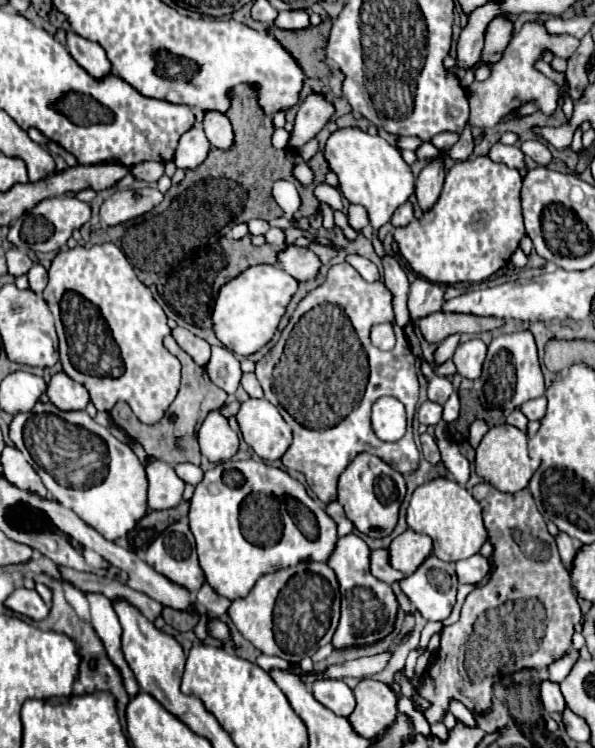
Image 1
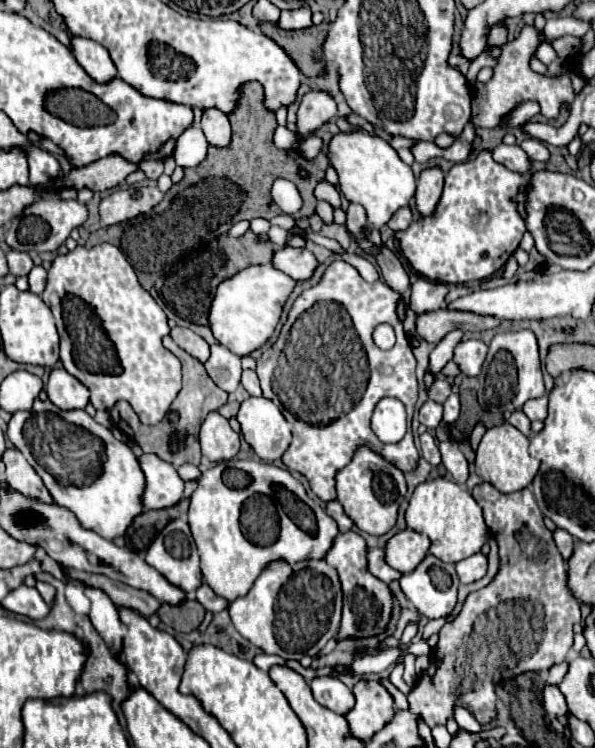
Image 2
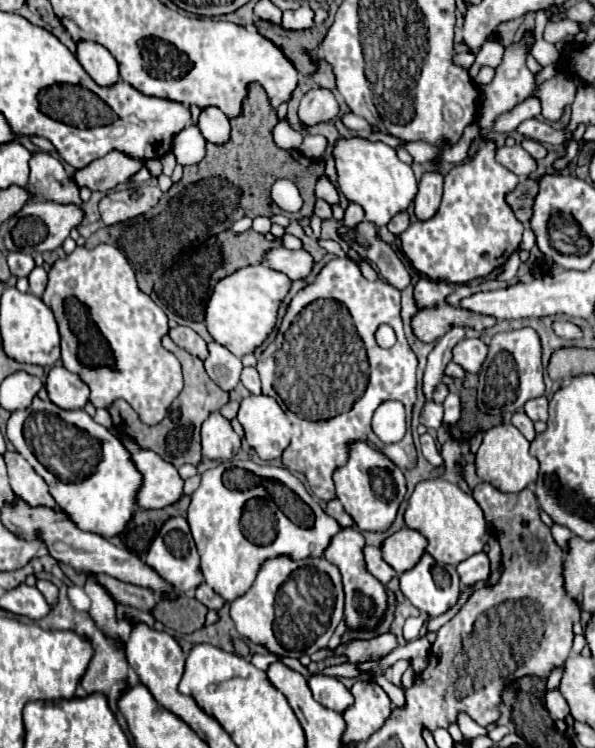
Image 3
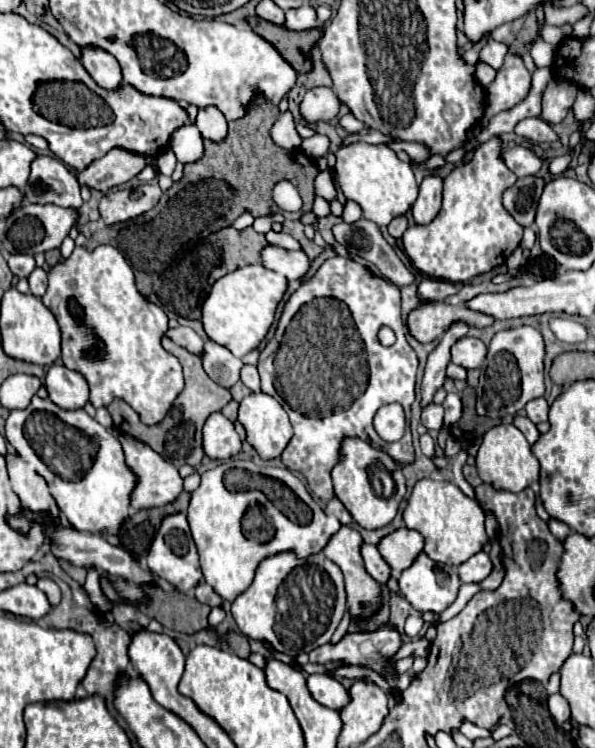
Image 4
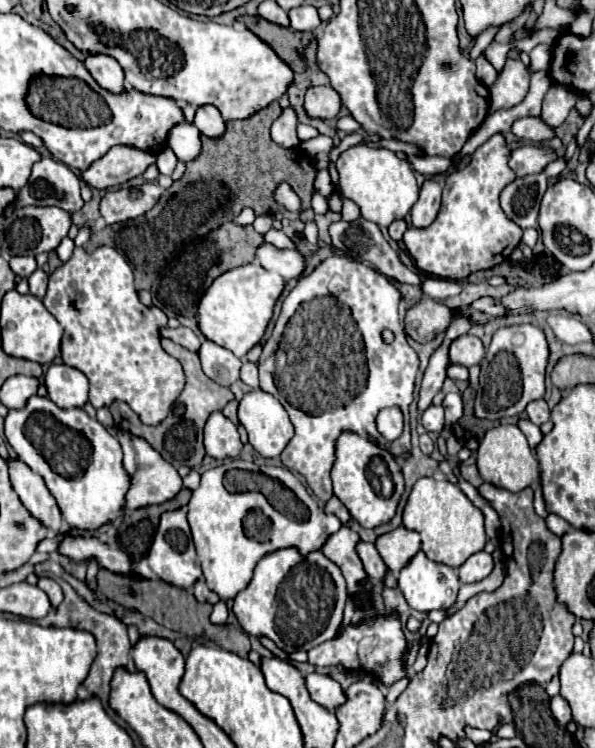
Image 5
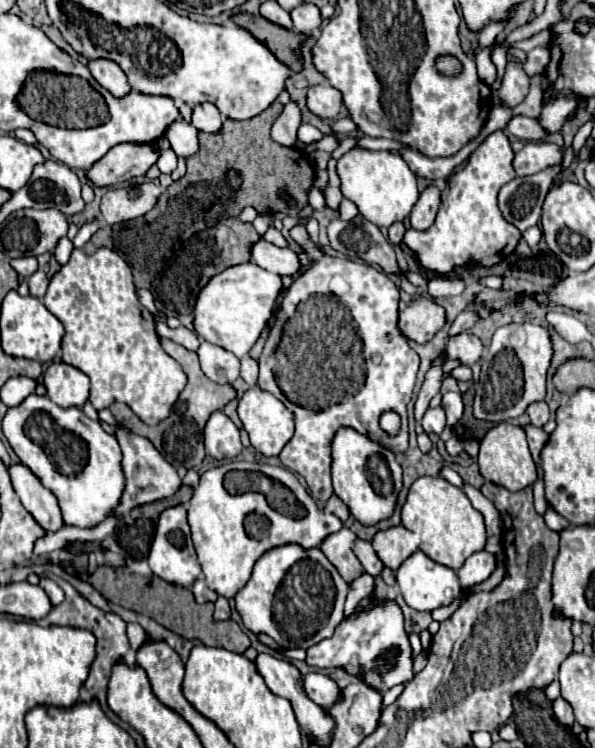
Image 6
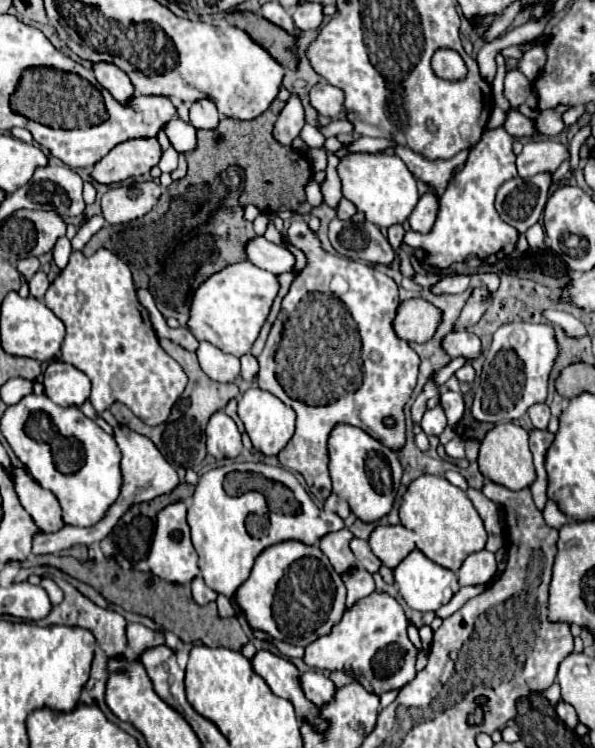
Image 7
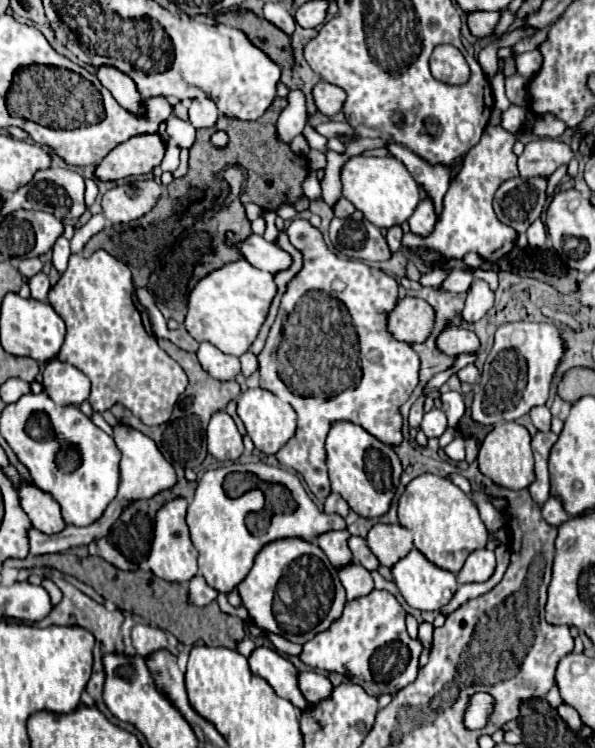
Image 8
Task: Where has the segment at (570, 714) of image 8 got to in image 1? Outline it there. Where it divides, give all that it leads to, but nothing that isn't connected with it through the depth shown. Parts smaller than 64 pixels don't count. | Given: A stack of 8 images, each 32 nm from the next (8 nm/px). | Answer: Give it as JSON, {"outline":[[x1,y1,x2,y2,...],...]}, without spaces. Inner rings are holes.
{"outline":[[542,680,542,684,540,684,540,700,542,700,544,710,548,714,552,714,552,716,558,716,566,708,560,686,556,682,550,682,550,680]]}

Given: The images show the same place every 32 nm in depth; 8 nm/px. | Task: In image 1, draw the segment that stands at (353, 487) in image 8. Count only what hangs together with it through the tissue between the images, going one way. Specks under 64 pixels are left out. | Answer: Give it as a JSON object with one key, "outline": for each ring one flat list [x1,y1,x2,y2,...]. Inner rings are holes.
{"outline":[[366,452,358,454,338,480,338,502,342,504,348,520,354,522,354,528,370,538,384,538,394,532,404,494,406,482,400,472,384,464,384,460,380,460,378,456]]}

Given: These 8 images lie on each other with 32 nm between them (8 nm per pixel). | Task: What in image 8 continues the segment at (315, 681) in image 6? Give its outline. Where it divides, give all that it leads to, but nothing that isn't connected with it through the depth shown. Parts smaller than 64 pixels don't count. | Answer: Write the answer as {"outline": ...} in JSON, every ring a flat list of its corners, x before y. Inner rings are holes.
{"outline":[[308,670,308,672,302,672,300,678,298,678,298,684,300,684,300,690,304,694,304,698,310,702,310,704,318,704,326,698,330,698,332,694,332,682,320,674,320,672,314,672,314,670]]}

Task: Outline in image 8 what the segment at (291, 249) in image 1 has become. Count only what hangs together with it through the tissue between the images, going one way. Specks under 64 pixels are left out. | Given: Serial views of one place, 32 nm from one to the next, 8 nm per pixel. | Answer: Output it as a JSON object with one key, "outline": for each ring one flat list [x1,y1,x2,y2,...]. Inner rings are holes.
{"outline":[[250,236,244,242,236,242,242,256,256,268,278,274,292,266,292,256,274,242,266,242,262,236]]}

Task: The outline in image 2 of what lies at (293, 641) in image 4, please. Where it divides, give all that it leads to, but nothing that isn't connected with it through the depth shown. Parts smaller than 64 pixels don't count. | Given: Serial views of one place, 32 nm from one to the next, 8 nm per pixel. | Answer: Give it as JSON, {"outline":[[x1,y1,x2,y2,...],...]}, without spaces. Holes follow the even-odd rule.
{"outline":[[302,560,304,566,298,564,290,566,284,562,270,564,254,582,250,592,244,598,236,598,230,602,230,618,236,626,236,630,250,640,254,646,264,650,266,654,282,656,284,660,300,660,302,656,314,656,326,642,338,632,340,626,340,610,342,610,342,592,340,592,340,580,336,576,336,570,320,560],[274,568,278,568,278,578,284,578,284,582,274,580]]}

